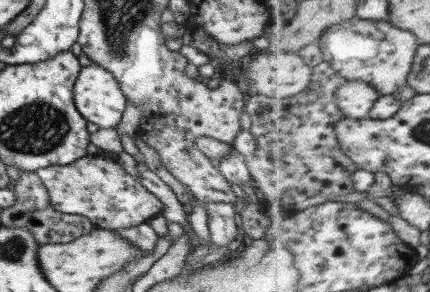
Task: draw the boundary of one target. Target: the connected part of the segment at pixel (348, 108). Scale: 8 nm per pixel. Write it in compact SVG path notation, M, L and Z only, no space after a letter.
M353 80L341 86L337 96L338 103L347 117L369 119L370 112L380 102L382 94L371 83Z

